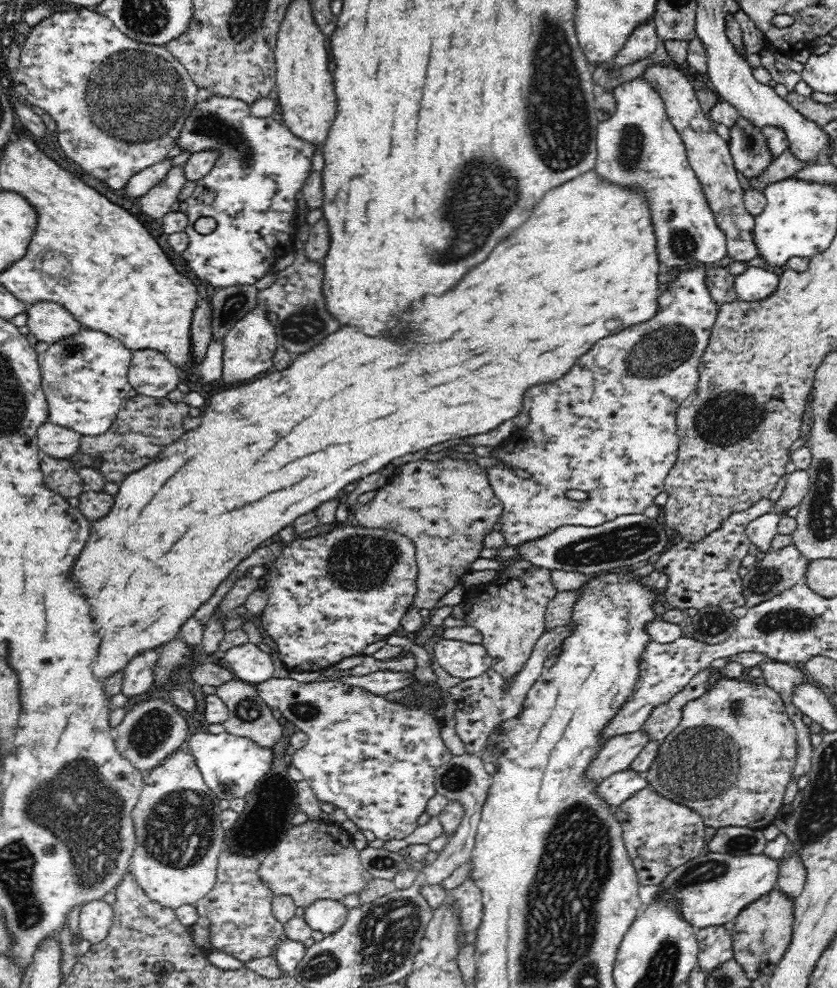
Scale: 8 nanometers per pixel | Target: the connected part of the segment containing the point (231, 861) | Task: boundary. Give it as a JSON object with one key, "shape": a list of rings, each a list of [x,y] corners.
{"shape":[[[224,849],[219,856],[214,888],[195,904],[199,916],[210,920],[209,938],[213,949],[231,954],[242,962],[274,954],[285,924],[273,913],[272,889],[260,879],[261,855],[242,855]]]}

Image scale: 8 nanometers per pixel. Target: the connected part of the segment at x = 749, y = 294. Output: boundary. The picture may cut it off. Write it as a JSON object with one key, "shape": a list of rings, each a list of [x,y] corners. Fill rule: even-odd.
{"shape":[[[749,266],[735,276],[734,288],[740,301],[756,302],[768,298],[778,286],[778,275],[772,270]]]}

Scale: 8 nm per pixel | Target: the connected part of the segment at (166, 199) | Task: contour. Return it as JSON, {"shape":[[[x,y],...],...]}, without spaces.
{"shape":[[[172,167],[162,181],[139,198],[140,209],[152,218],[161,219],[178,200],[178,194],[186,181],[185,168]]]}

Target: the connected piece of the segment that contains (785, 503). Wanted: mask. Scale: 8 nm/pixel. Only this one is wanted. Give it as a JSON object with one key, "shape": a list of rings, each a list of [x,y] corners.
{"shape":[[[796,468],[794,472],[786,475],[786,483],[782,495],[775,502],[772,512],[776,515],[786,515],[791,508],[798,506],[809,493],[810,477],[806,470]]]}

